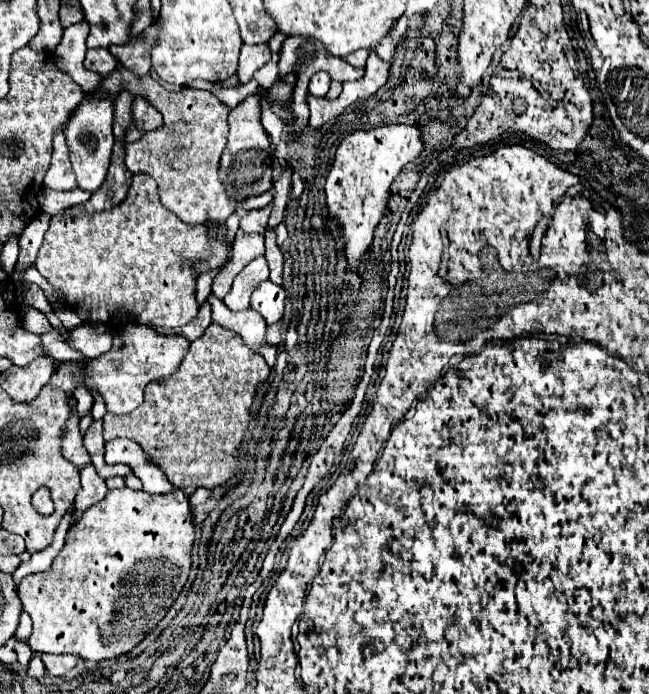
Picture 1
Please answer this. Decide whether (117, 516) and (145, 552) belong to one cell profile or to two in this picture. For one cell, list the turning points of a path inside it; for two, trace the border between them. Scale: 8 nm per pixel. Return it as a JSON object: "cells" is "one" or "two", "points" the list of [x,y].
{"cells":"one","points":[[146,547]]}

